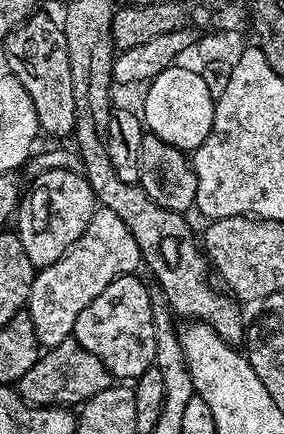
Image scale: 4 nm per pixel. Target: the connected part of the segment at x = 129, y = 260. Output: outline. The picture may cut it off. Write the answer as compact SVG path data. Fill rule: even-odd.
M96 209L78 243L52 264L42 267L31 282L26 309L33 320L39 345L50 348L68 341L75 329L77 316L120 274L135 274L141 255L133 232L112 210Z

